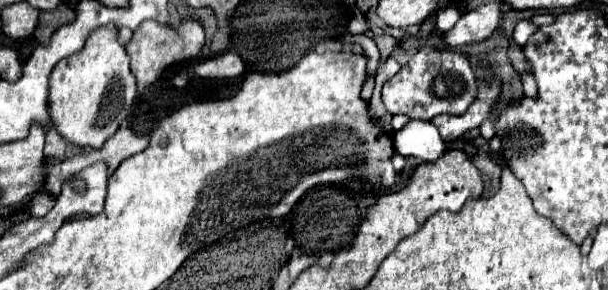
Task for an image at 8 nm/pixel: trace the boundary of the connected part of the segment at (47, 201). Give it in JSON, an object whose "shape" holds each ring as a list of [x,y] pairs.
{"shape":[[[39,191],[33,201],[31,201],[31,215],[33,217],[43,217],[43,213],[49,213],[55,205],[55,197],[47,191]]]}

